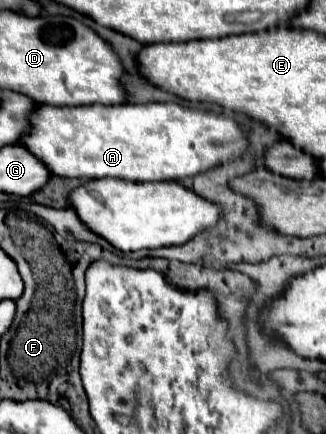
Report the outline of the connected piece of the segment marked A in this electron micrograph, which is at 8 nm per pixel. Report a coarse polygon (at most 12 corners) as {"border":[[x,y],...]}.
{"border":[[176,102],[38,106],[18,140],[58,178],[182,180],[246,148]]}

